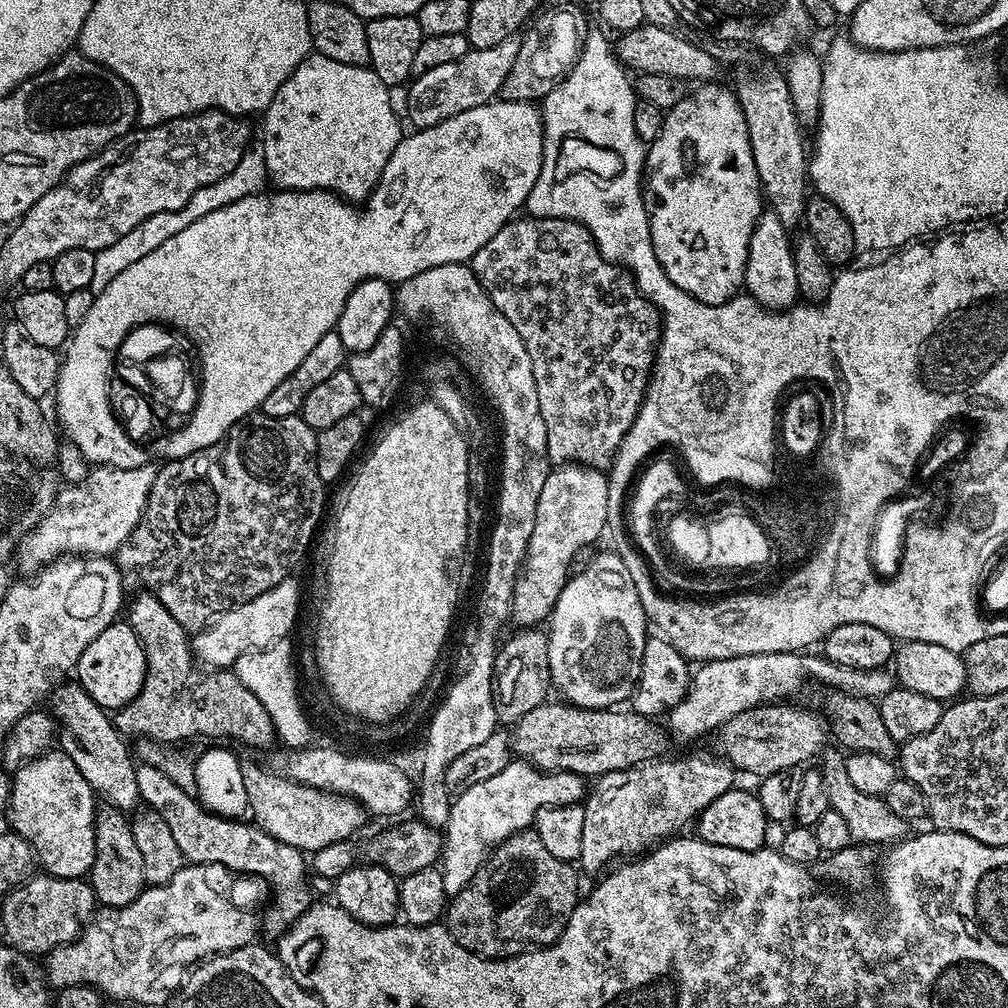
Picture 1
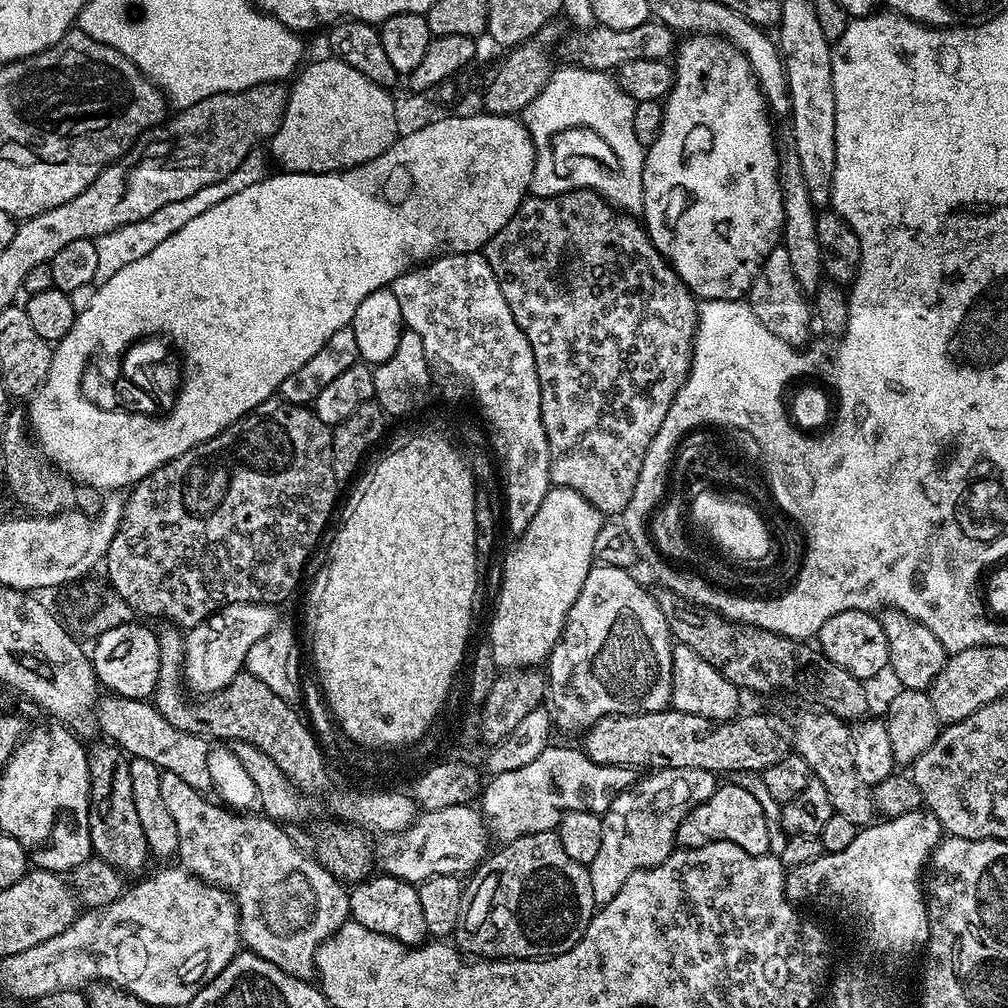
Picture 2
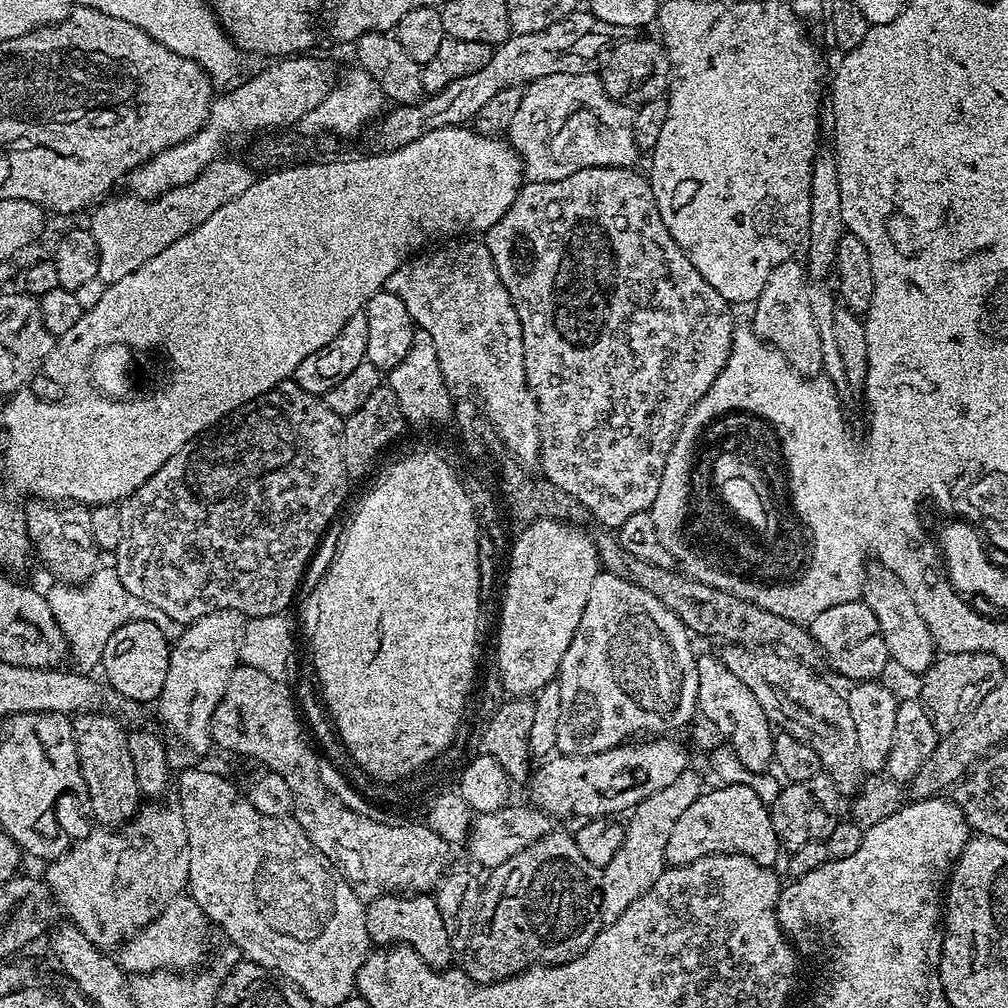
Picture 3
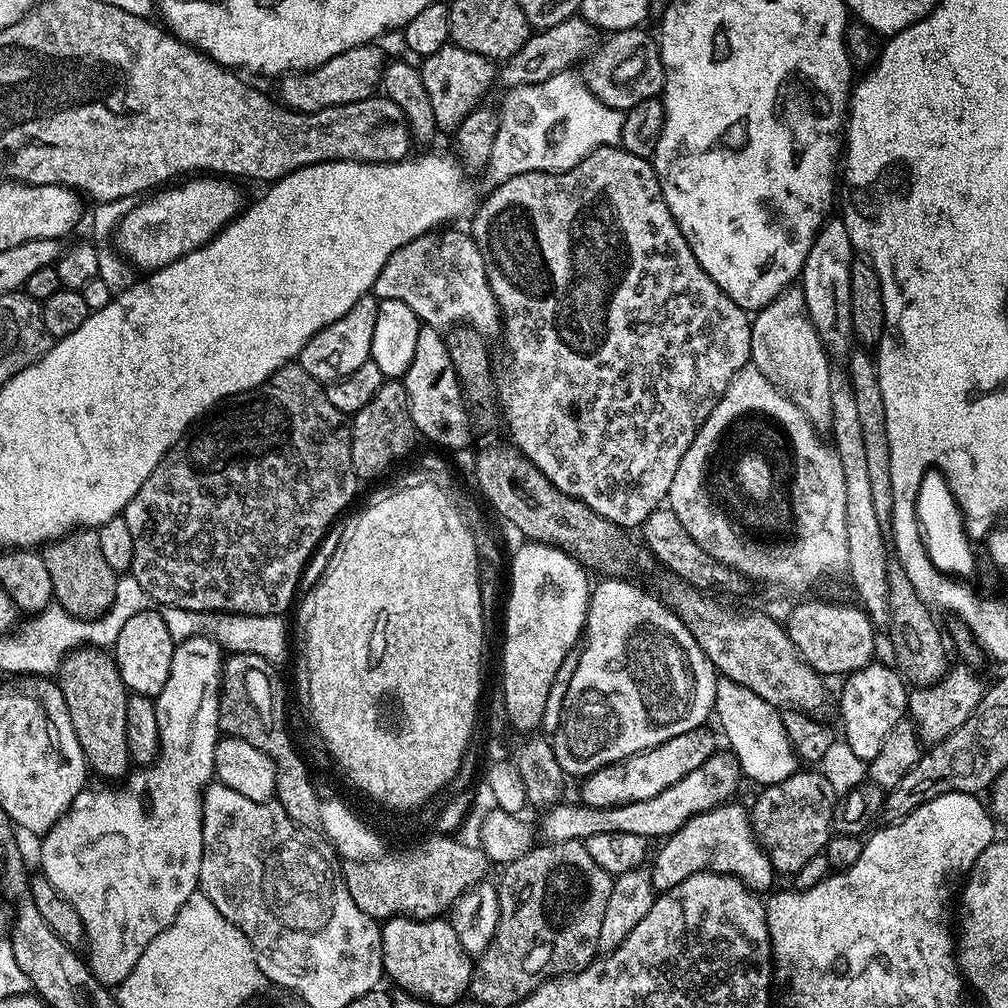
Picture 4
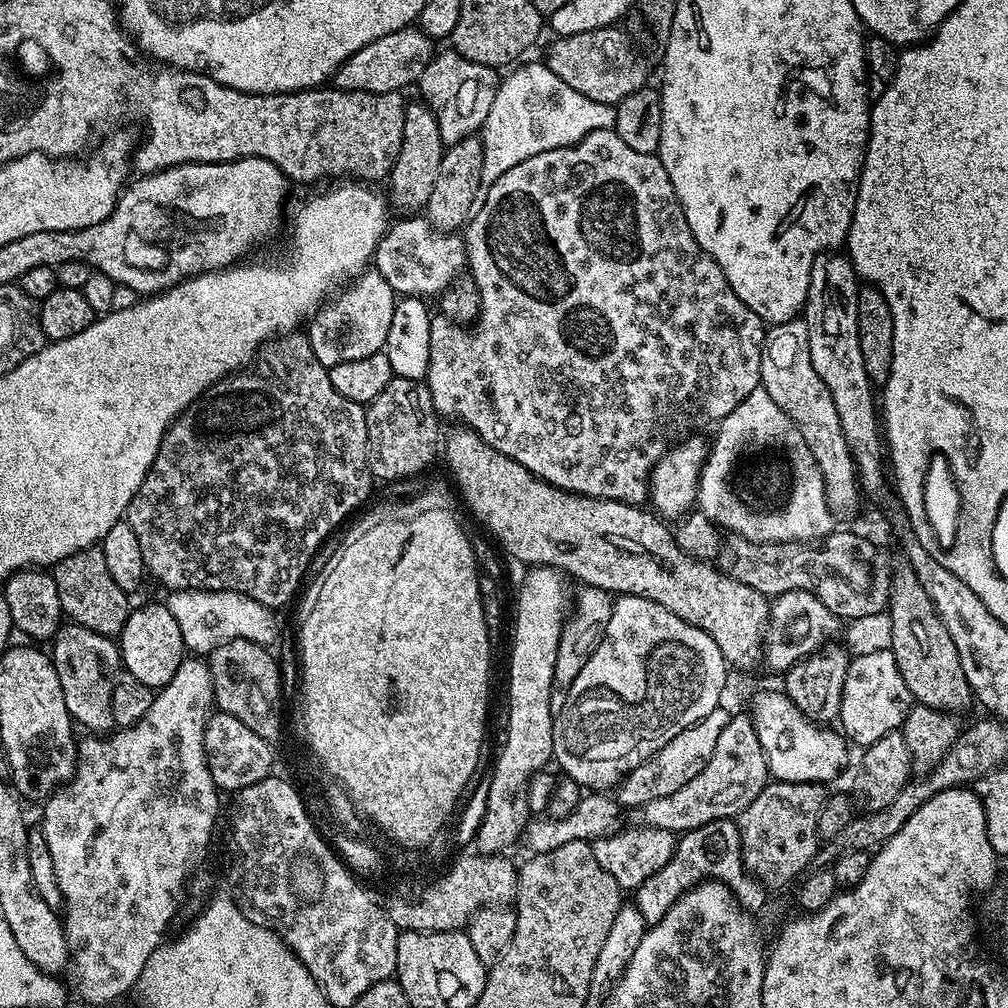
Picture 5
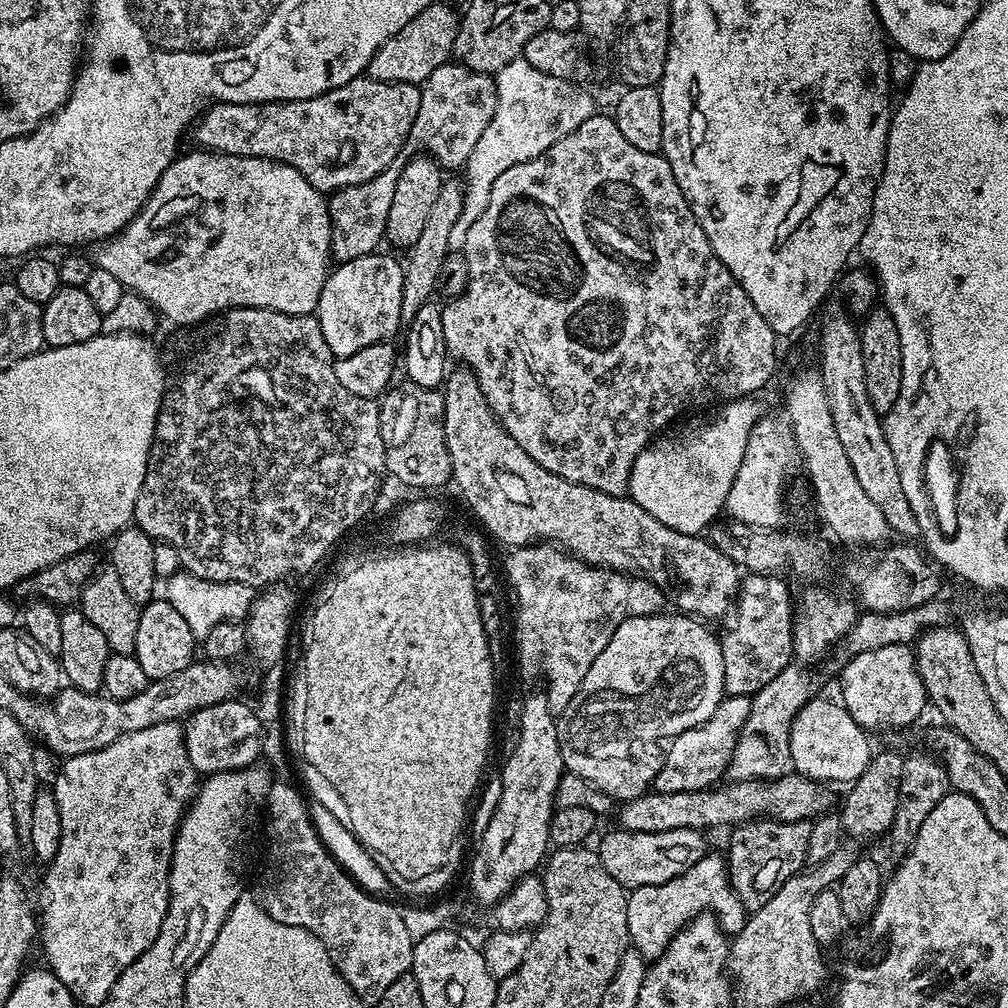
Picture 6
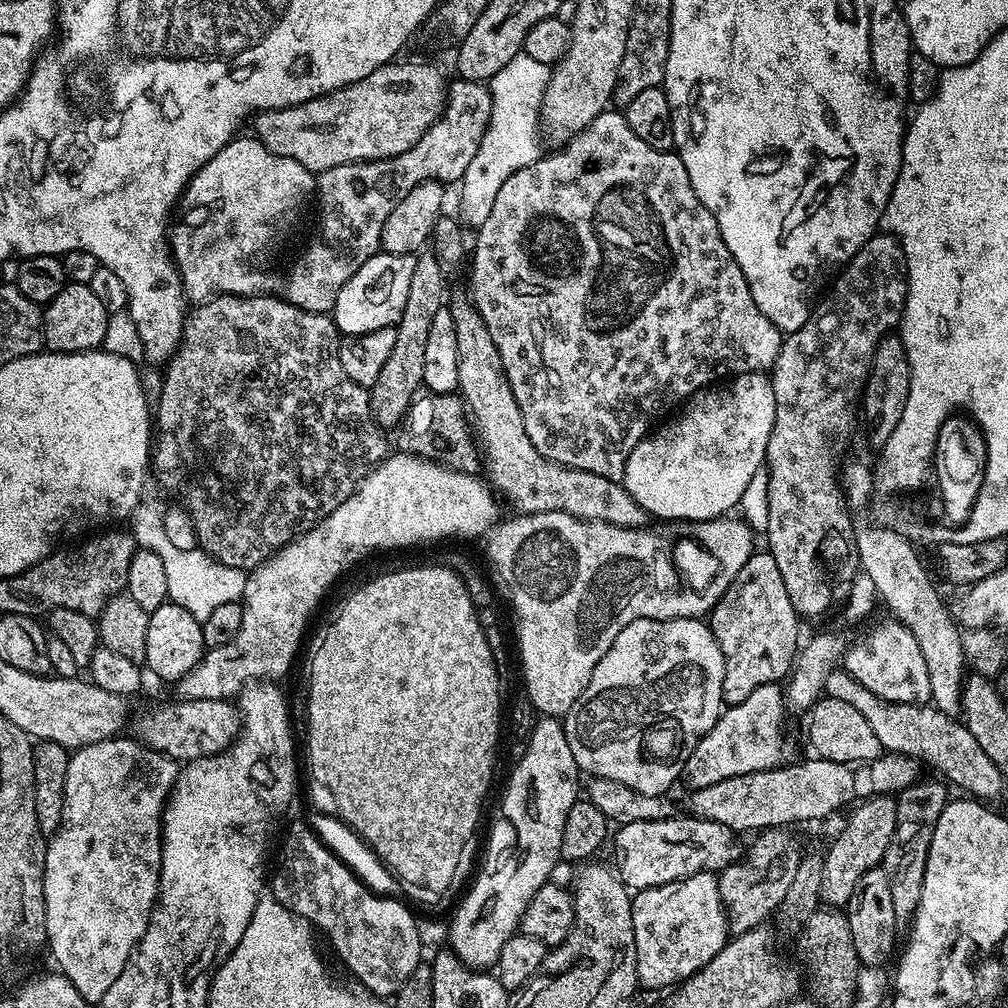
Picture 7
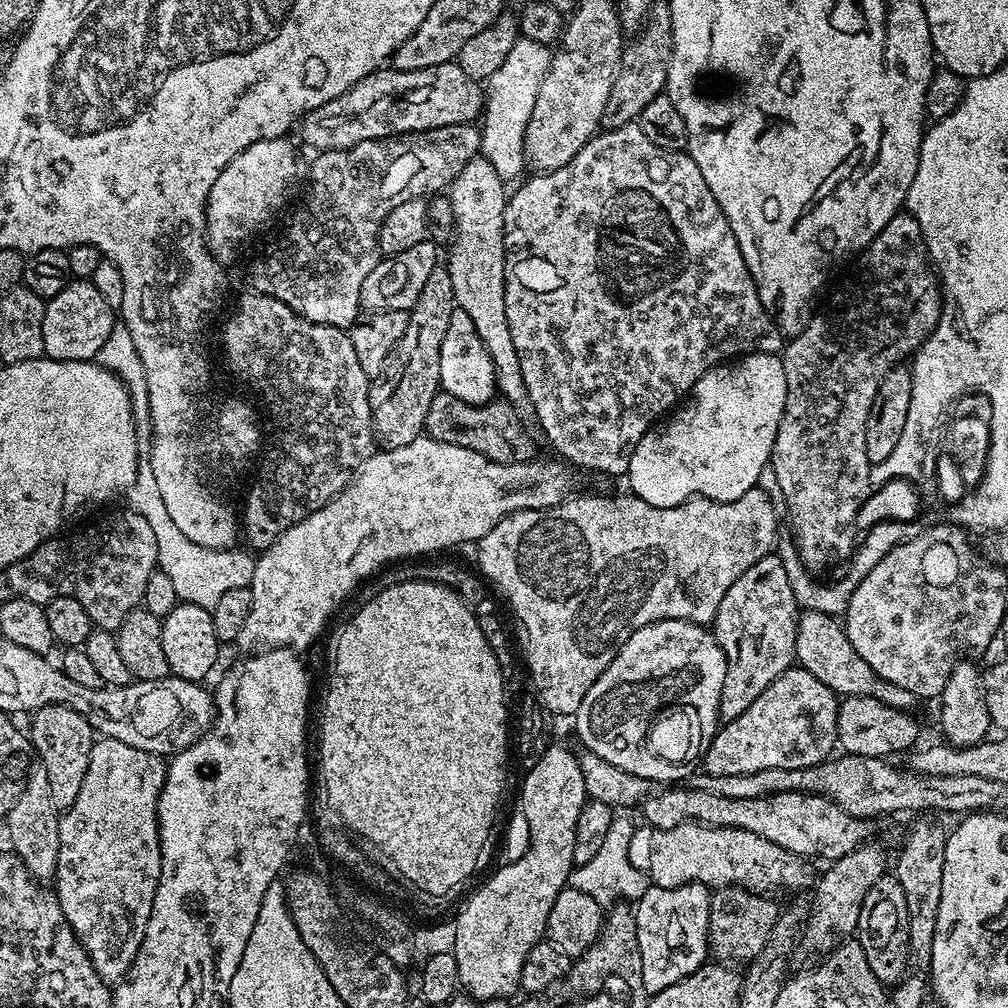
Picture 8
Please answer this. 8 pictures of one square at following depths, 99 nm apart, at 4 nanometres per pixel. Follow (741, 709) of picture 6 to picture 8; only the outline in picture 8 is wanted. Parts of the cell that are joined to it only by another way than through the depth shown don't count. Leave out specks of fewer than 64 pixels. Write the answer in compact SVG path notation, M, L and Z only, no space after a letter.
M799 666L787 668L777 680L766 686L766 690L762 690L762 694L758 694L758 698L754 698L754 702L738 718L717 727L716 736L702 761L703 771L710 776L746 776L762 770L806 768L821 764L833 755L832 747L835 749L838 744L837 711L836 693L818 682L814 674Z

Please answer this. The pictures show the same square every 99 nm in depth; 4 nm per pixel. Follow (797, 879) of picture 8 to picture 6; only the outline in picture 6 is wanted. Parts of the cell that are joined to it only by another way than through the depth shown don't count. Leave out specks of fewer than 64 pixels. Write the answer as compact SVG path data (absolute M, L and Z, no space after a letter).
M678 828L661 832L631 832L617 830L608 832L600 840L598 851L602 866L625 890L654 886L662 882L670 882L678 874L682 874L694 862L709 855L708 840L698 828Z

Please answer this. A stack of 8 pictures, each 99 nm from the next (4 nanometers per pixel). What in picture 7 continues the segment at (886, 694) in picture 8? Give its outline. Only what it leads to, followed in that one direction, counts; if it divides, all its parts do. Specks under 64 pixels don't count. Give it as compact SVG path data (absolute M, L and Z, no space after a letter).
M835 670L829 674L824 692L842 702L850 702L850 706L854 706L854 710L858 710L858 714L862 714L870 722L885 753L900 753L915 757L925 765L932 764L949 785L957 784L958 787L965 788L968 791L965 793L981 802L992 802L1003 790L1006 777L998 770L998 766L994 766L994 762L990 762L982 746L978 746L974 734L970 734L968 727L959 719L940 711L939 707L891 704L870 694L870 690L866 690L849 672L843 670Z

